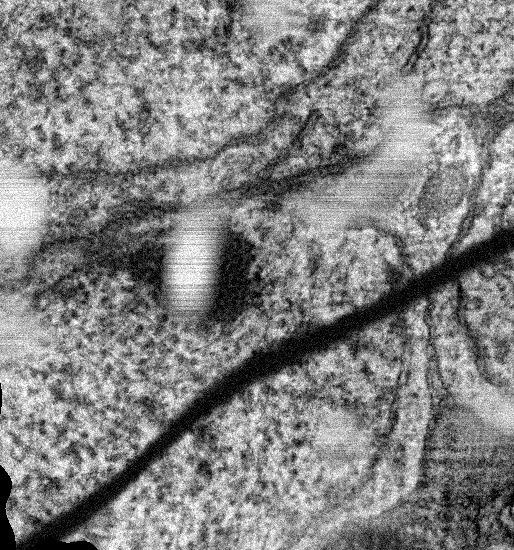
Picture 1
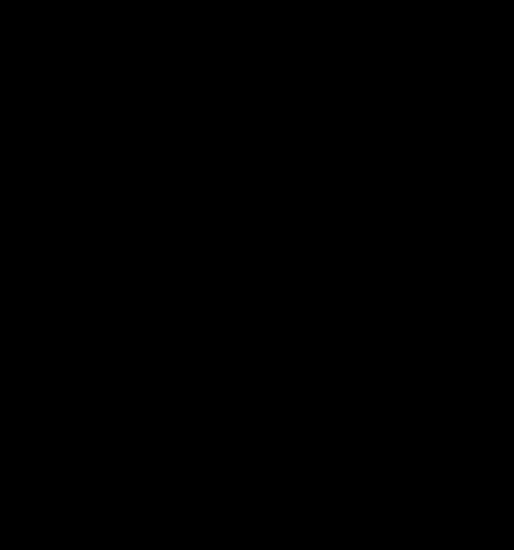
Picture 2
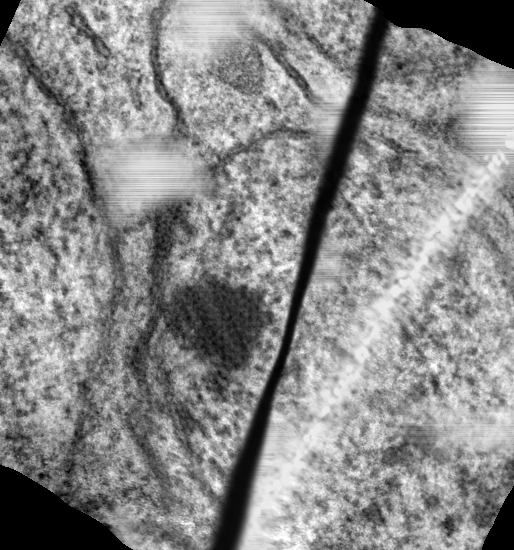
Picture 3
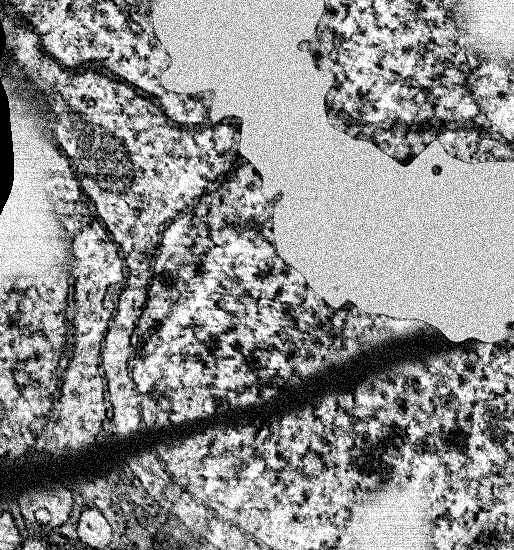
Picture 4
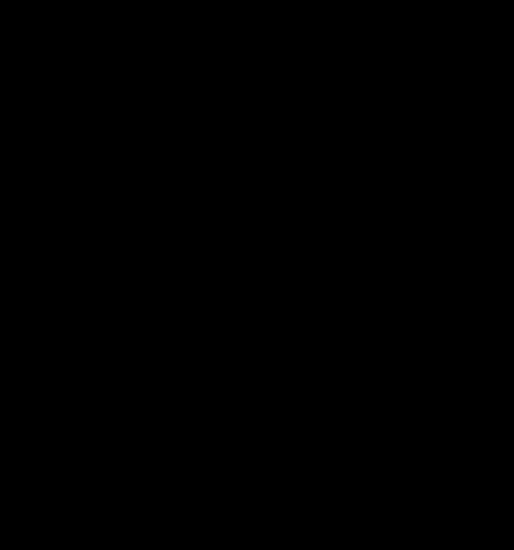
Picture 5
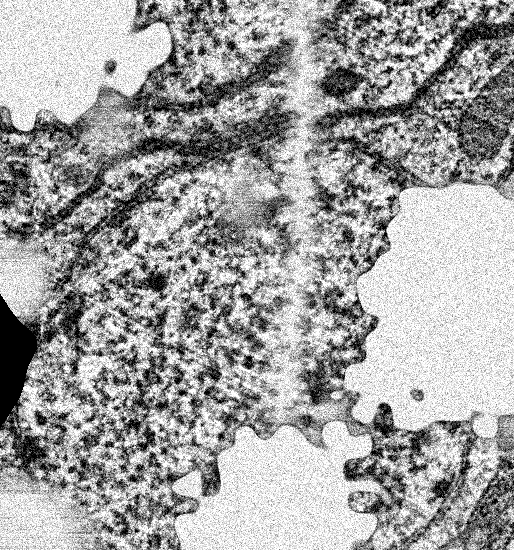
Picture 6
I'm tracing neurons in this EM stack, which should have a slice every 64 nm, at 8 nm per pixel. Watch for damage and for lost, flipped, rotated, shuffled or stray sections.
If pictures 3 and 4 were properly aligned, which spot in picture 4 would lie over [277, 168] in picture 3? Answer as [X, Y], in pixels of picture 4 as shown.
[199, 245]

